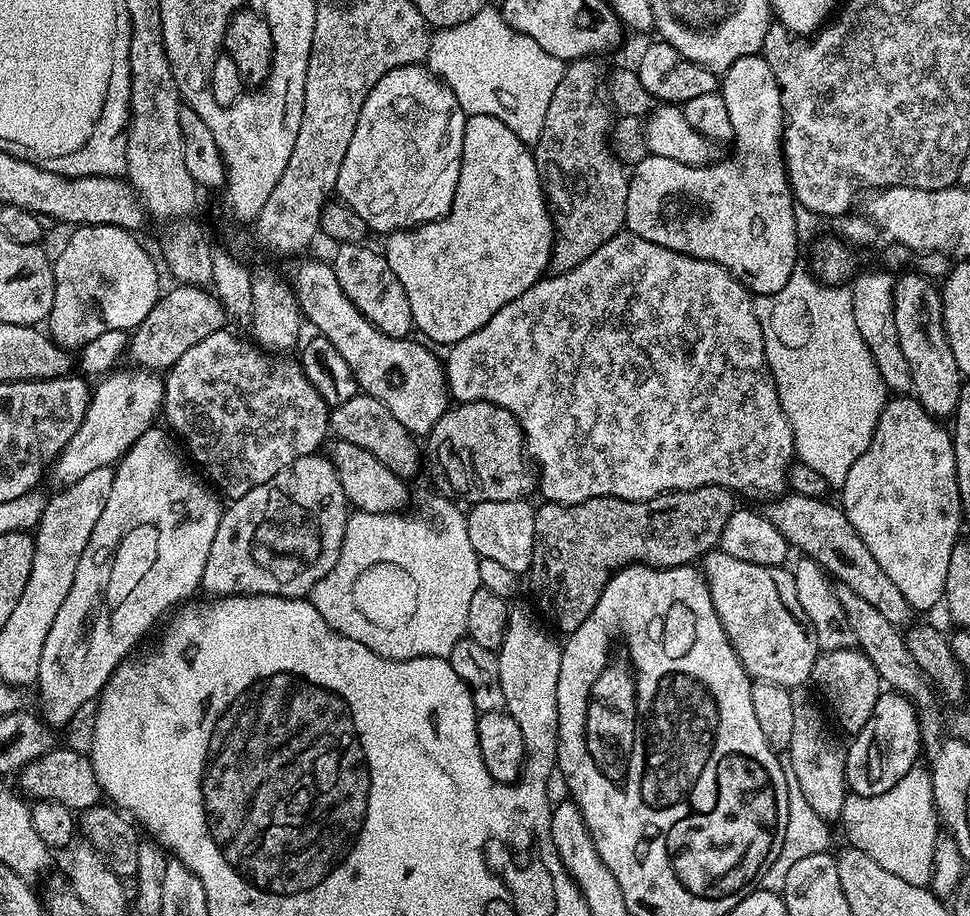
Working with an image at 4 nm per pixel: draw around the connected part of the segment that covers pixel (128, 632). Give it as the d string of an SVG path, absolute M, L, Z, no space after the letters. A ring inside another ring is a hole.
M149 428L115 465L106 506L102 506L102 514L98 514L88 549L78 558L74 586L70 586L70 594L66 594L66 602L62 602L58 609L50 634L46 634L38 681L39 711L45 725L68 724L83 710L84 704L91 705L103 692L118 665L133 655L132 647L155 626L156 619L163 612L171 613L181 602L195 597L192 595L201 587L222 504L216 501L217 493L188 469L185 453L161 428Z

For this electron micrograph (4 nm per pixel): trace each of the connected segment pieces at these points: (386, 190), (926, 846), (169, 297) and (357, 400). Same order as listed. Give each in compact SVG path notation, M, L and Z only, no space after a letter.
M423 63L408 64L382 74L368 91L362 114L358 114L354 138L350 138L346 158L342 158L342 170L338 170L335 195L364 219L373 233L400 231L409 223L408 218L416 207L435 190L436 183L462 158L465 119L466 113L452 89Z
M927 767L912 768L886 794L877 796L857 796L848 794L842 823L848 831L847 843L862 850L890 874L898 874L905 882L914 886L928 886L932 882L934 846L938 835L938 817L932 776Z
M180 284L163 293L146 318L130 336L131 363L145 370L171 368L190 346L198 346L202 338L221 331L225 327L224 307L207 287L195 284Z
M358 394L346 402L335 405L330 412L330 428L335 439L354 442L354 446L370 450L370 454L374 454L374 458L378 458L382 466L390 466L394 474L411 478L419 468L421 471L421 445L419 448L415 444L417 441L406 430L406 426L402 426L402 422L398 422L398 418L394 418L394 414L390 414L390 410L386 410L386 406L378 402L378 398Z

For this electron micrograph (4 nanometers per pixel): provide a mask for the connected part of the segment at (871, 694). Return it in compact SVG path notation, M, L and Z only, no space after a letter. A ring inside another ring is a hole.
M852 646L821 652L814 662L811 683L816 692L818 690L824 695L829 710L836 715L837 722L848 734L860 732L862 726L870 722L870 714L874 714L874 702L878 702L882 691L880 675L878 670L874 670L870 658Z

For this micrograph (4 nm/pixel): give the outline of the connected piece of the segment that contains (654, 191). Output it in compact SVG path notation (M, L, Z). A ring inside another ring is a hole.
M757 54L734 62L734 66L730 66L727 72L723 73L718 84L718 91L720 97L726 102L726 111L730 113L730 126L732 127L734 145L736 144L732 157L729 160L722 161L721 164L713 162L699 167L684 165L682 162L671 161L670 158L651 154L646 158L642 158L642 162L635 164L630 172L628 197L626 198L626 228L627 231L638 234L638 238L646 238L646 242L654 242L658 246L681 252L687 256L693 256L699 260L714 262L718 266L725 268L749 292L756 296L769 296L778 290L782 290L782 286L786 286L794 272L797 271L798 264L796 262L798 260L798 246L800 246L799 232L797 224L794 222L794 210L798 207L798 204L792 194L792 185L788 182L788 169L784 166L784 150L782 147L784 107L780 101L780 88L776 84L774 74L770 70L768 63L765 62L763 55Z

